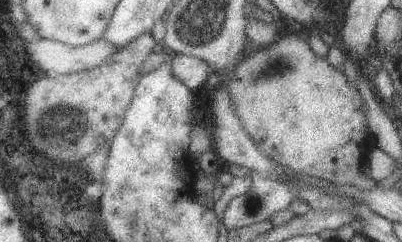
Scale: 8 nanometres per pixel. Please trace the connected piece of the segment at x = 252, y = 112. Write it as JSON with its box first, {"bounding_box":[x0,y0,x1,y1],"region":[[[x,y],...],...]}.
{"bounding_box":[228,34,376,190],"region":[[[289,34],[287,36],[279,37],[273,45],[260,48],[251,55],[245,55],[244,60],[234,69],[230,82],[228,83],[228,90],[233,100],[235,111],[242,121],[245,131],[253,138],[253,141],[259,146],[261,152],[266,153],[275,163],[278,163],[287,171],[295,172],[297,174],[307,174],[314,178],[325,180],[331,184],[347,184],[348,186],[356,187],[360,190],[370,190],[376,186],[376,181],[369,177],[368,174],[360,170],[362,162],[361,157],[355,155],[354,149],[357,148],[361,139],[369,132],[366,117],[363,111],[363,101],[357,88],[349,85],[345,74],[334,69],[327,63],[326,57],[319,58],[313,51],[312,47],[307,43],[306,37],[299,38],[298,35]]]}

